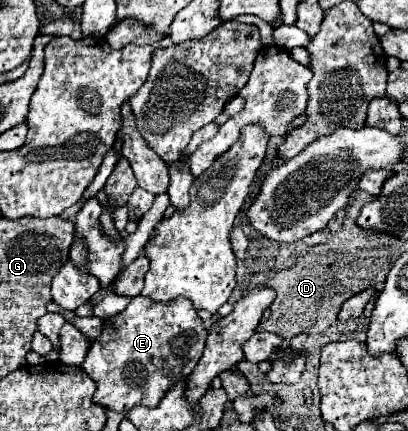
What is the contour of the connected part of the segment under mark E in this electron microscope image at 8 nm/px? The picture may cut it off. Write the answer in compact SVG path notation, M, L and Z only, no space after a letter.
M142 295L134 297L124 311L104 321L100 337L86 355L82 369L96 383L92 401L122 415L136 405L156 407L172 383L192 373L202 357L206 335L208 329L188 299L154 303Z

